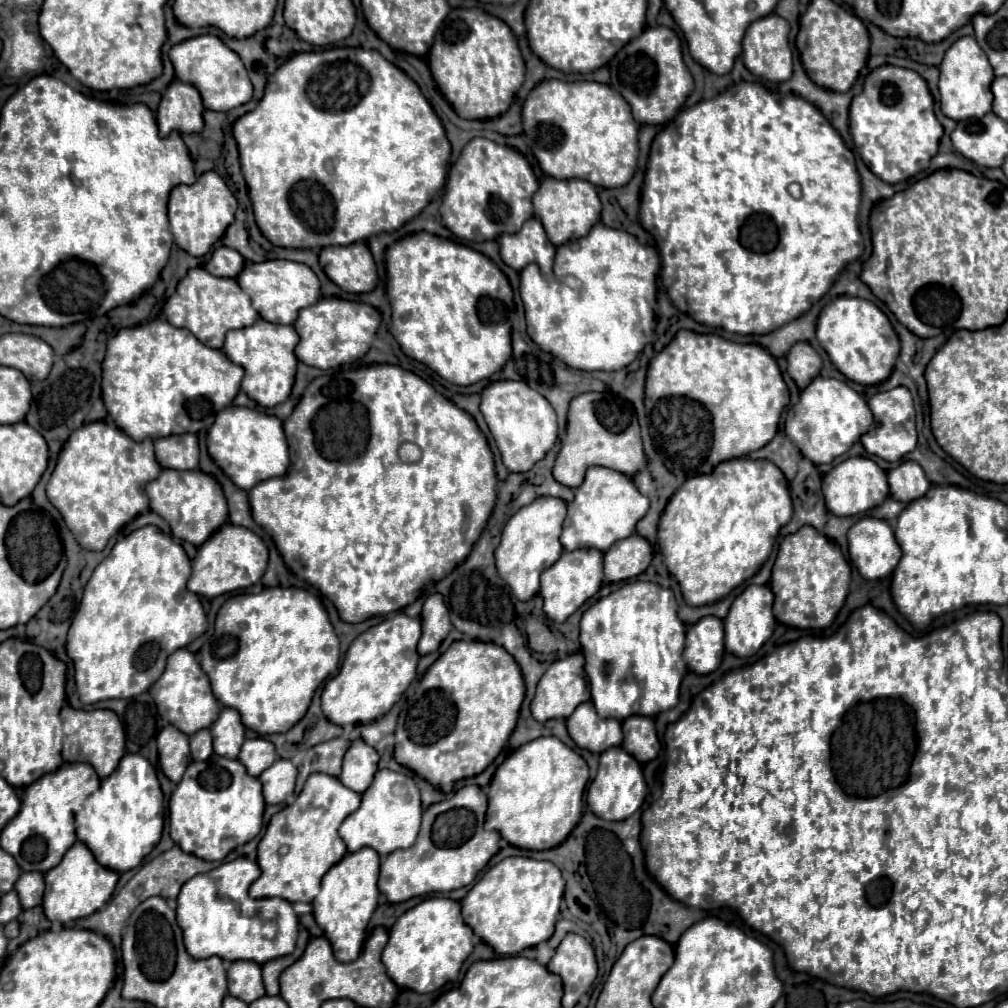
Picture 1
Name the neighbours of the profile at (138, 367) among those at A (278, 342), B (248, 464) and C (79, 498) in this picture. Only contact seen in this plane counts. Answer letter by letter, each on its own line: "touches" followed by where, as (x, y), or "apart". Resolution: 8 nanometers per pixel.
A: touches (235, 364)
B: touches (216, 414)
C: touches (127, 434)

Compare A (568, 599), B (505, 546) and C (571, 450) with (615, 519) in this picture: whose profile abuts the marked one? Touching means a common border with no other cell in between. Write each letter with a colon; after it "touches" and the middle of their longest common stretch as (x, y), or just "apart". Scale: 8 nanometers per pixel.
A: touches (583, 548)
B: touches (562, 527)
C: touches (607, 468)

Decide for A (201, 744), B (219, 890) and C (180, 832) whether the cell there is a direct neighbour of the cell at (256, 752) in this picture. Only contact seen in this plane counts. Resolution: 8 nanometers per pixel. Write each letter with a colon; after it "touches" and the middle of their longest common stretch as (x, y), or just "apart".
A: apart
B: apart
C: touches (245, 768)

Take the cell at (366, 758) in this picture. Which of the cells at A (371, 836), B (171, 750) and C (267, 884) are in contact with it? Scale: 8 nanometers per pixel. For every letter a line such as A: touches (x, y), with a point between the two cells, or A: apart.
A: touches (371, 782)
B: apart
C: touches (347, 787)

